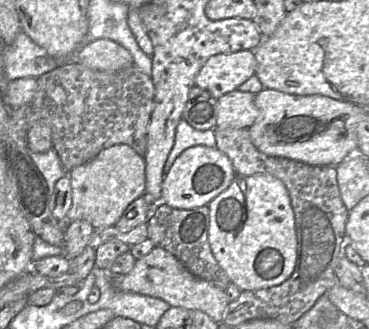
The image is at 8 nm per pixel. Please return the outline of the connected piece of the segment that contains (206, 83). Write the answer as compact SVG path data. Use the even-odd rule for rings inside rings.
M252 50L216 54L200 68L194 84L217 100L255 75L255 69L256 59Z

